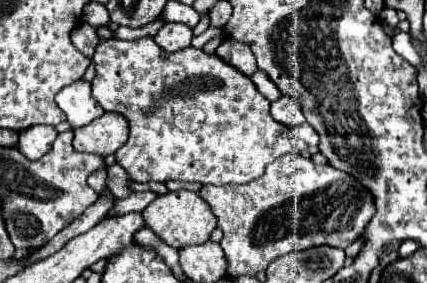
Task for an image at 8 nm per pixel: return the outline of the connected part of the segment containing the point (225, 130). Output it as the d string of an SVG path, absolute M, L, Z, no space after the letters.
M151 36L147 38L139 38L139 40L103 40L97 44L95 54L93 54L93 64L95 64L95 78L93 78L93 98L103 106L105 112L117 112L121 116L127 118L129 122L129 140L123 144L123 148L119 148L115 152L115 160L119 166L125 168L127 176L133 182L167 182L167 180L183 180L183 182L201 182L201 184L215 184L215 186L223 186L223 184L245 184L251 180L257 180L259 176L263 176L265 166L269 162L273 162L279 156L285 156L293 150L291 146L291 130L279 122L275 122L269 114L269 100L265 96L259 94L259 90L255 88L255 84L241 74L239 70L235 70L231 64L223 62L219 56L207 56L203 50L197 48L185 48L179 50L175 54L167 54L163 50L159 50L159 46L155 44L155 40Z

